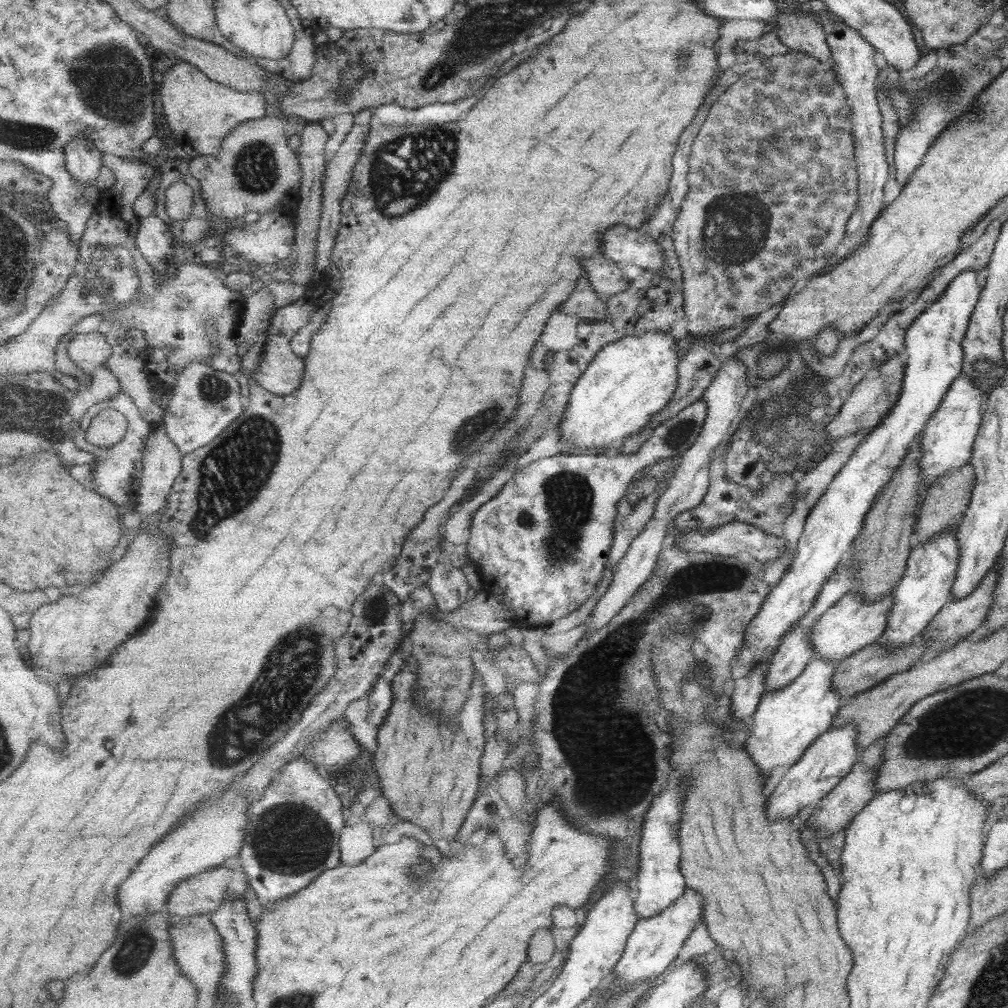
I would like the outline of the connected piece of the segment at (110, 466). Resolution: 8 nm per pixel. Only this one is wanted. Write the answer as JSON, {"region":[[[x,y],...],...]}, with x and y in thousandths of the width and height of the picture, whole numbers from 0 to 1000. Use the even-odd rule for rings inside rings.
{"region":[[[121,387],[118,392],[111,397],[103,398],[102,400],[94,401],[84,415],[79,417],[78,427],[74,432],[74,438],[82,447],[90,448],[96,452],[96,458],[90,461],[90,466],[93,468],[93,480],[98,490],[107,493],[115,502],[122,505],[130,498],[129,490],[133,488],[134,482],[132,478],[142,472],[143,463],[143,447],[145,438],[148,437],[151,430],[150,424],[142,417],[142,413],[138,408],[138,404],[134,402],[134,398],[130,393],[124,391]],[[104,406],[114,406],[120,409],[127,418],[127,428],[123,436],[110,443],[94,442],[91,438],[86,437],[85,431],[90,423],[92,417]]]}

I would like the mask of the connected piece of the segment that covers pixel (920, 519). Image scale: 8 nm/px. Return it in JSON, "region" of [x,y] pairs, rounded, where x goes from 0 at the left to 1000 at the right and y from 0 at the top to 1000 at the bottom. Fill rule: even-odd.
{"region":[[[961,459],[941,467],[940,471],[932,473],[917,490],[910,504],[908,528],[905,528],[905,542],[908,539],[918,538],[932,531],[938,525],[949,523],[955,515],[957,505],[962,497],[962,488],[966,481],[966,466]]]}

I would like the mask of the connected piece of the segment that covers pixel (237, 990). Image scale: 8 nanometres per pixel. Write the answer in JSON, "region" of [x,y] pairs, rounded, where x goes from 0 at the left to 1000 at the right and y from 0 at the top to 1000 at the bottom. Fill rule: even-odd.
{"region":[[[231,891],[220,897],[215,905],[207,908],[207,911],[211,914],[215,925],[219,927],[221,940],[224,944],[225,962],[223,970],[220,972],[219,992],[227,998],[237,996],[237,998],[250,999],[252,995],[252,970],[256,959],[253,943],[257,926],[255,926],[254,919],[251,919],[247,913],[247,907],[245,907],[241,895],[231,893]]]}

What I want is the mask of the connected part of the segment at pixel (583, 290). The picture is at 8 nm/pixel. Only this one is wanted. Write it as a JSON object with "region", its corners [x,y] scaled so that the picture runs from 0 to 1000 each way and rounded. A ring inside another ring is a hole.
{"region":[[[580,273],[573,278],[565,297],[553,306],[553,309],[584,318],[595,318],[603,313],[603,304],[595,296],[596,293],[588,286],[585,276]]]}

